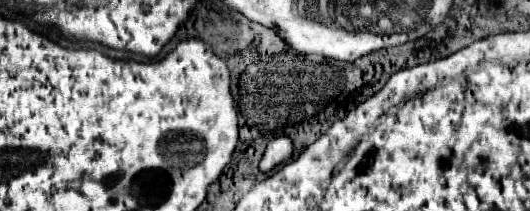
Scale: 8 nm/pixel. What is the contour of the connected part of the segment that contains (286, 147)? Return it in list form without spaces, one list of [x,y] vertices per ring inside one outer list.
[[[279,136],[275,140],[271,140],[265,148],[265,154],[263,154],[263,160],[259,162],[259,168],[261,172],[269,172],[271,168],[275,168],[277,164],[285,162],[291,158],[291,152],[293,152],[293,144],[287,136]]]

